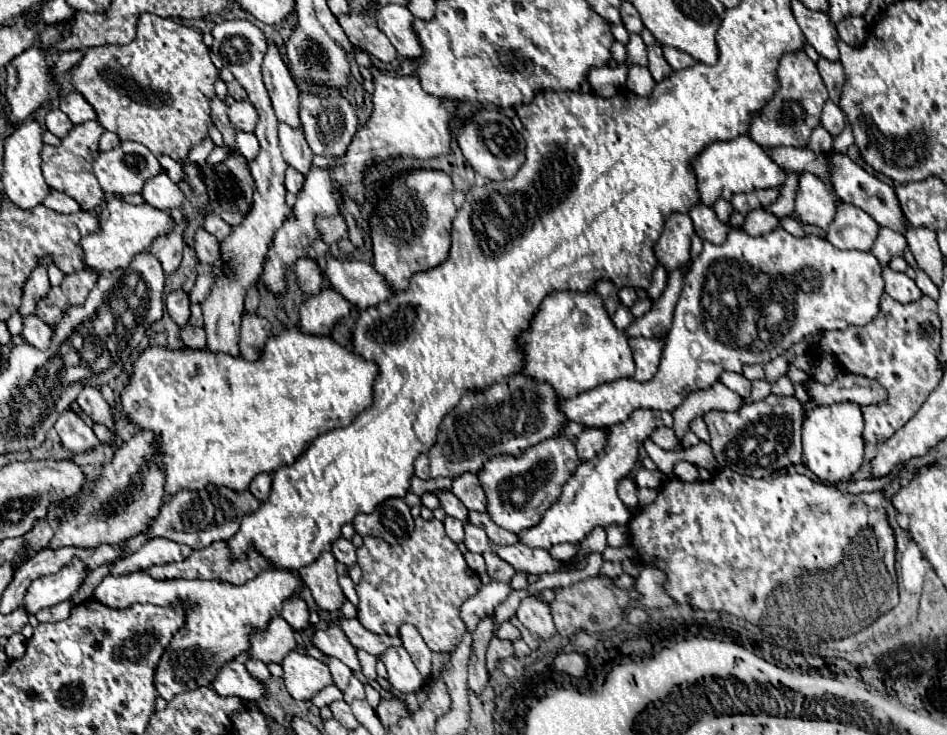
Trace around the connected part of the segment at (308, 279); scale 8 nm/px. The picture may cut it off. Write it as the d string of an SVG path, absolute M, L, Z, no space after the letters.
M301 257L295 263L295 281L305 295L313 295L321 289L321 273L313 259Z

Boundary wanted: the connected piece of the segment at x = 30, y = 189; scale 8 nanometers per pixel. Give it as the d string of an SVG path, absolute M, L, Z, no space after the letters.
M29 117L23 125L15 127L13 133L5 139L5 167L1 175L3 191L15 205L23 209L43 203L45 195L49 193L49 187L41 175L41 147L43 147L41 135L43 135L41 125L33 117Z

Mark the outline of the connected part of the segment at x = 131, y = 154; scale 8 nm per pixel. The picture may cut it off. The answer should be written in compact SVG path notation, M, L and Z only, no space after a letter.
M123 141L117 149L101 151L93 173L105 193L141 193L145 181L161 171L157 157L141 143Z

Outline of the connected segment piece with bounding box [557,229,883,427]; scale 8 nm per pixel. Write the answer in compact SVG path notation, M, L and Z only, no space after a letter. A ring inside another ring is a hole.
M733 229L729 231L723 245L703 243L701 255L693 261L689 273L685 275L685 287L675 307L675 319L669 329L663 359L655 377L647 383L621 379L609 385L599 385L589 393L557 401L557 409L565 415L567 421L575 421L585 427L613 427L617 423L623 423L635 409L641 407L673 411L685 401L689 393L711 389L719 381L719 375L723 371L741 373L741 367L747 363L765 365L783 355L791 345L819 331L845 329L849 325L867 325L879 313L881 295L881 265L871 253L839 251L821 237L807 235L799 239L789 235L785 229L775 229L773 233L761 237L751 237L745 231ZM685 313L695 315L699 323L695 333L685 329Z

